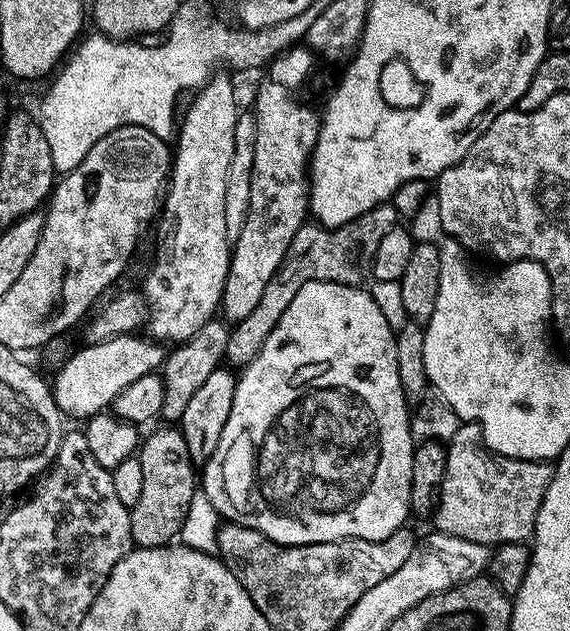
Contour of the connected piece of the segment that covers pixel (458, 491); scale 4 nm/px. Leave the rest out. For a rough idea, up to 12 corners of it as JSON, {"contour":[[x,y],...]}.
{"contour":[[446,445],[439,533],[491,547],[534,536],[550,461]]}

